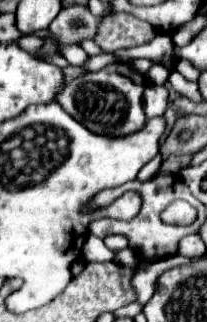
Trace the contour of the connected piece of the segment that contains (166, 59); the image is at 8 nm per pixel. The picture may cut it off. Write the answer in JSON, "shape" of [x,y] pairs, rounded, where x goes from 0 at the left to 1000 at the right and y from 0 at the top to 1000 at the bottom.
{"shape":[[[768,99],[749,112],[749,124],[729,124],[720,137],[691,137],[691,143],[662,143],[662,149],[633,149],[633,155],[565,155],[556,168],[585,174],[604,193],[633,193],[643,180],[710,180],[749,199],[797,205],[807,217],[836,217],[836,205],[845,205],[836,155],[845,155],[845,143],[836,143],[826,112]]]}

